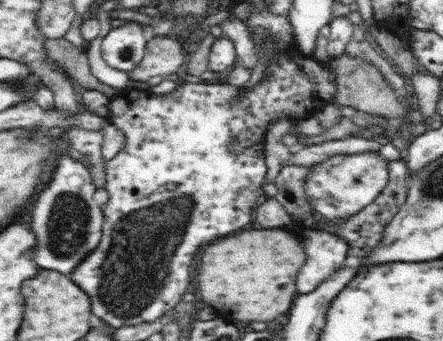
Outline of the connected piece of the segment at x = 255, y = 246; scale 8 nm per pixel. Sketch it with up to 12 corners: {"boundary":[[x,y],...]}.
{"boundary":[[280,229],[200,255],[202,299],[240,323],[288,313],[306,261]]}

